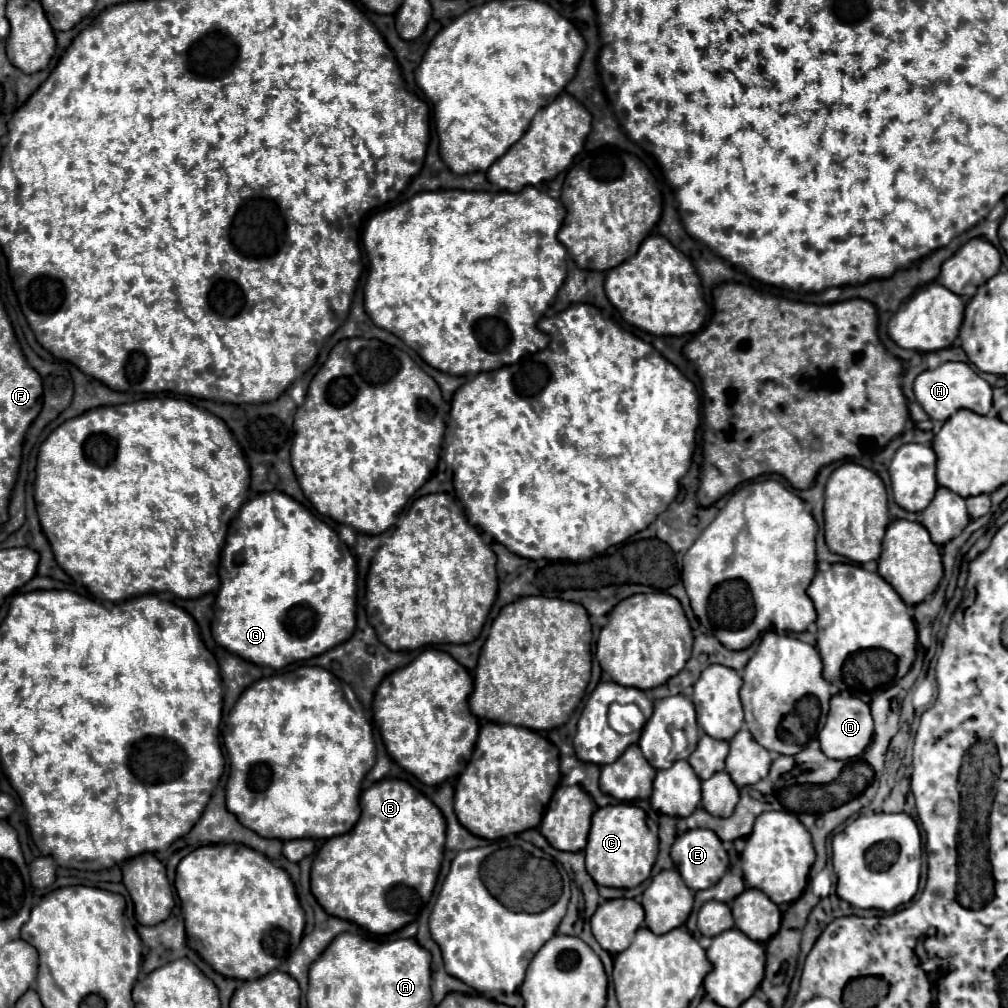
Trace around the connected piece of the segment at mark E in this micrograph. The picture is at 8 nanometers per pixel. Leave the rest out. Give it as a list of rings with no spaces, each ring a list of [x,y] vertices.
[[[687,830],[671,846],[671,860],[691,890],[711,888],[727,872],[719,858],[721,840],[713,830]]]

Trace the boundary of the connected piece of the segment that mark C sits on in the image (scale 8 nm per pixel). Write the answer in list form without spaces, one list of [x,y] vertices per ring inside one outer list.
[[[613,804],[597,808],[593,814],[587,846],[585,864],[591,878],[599,886],[611,888],[635,888],[649,878],[657,858],[658,824],[649,818],[639,806]]]

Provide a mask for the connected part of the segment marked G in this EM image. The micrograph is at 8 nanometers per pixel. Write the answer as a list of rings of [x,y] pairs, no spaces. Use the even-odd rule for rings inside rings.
[[[273,490],[273,492],[263,492],[245,502],[239,510],[239,516],[231,522],[231,530],[227,536],[227,544],[221,554],[221,564],[219,564],[219,576],[221,576],[221,588],[216,594],[216,609],[214,620],[212,621],[212,633],[215,642],[223,646],[225,650],[241,656],[243,660],[249,660],[253,664],[267,664],[271,668],[283,668],[289,662],[295,660],[305,660],[311,656],[319,656],[337,644],[345,642],[353,630],[355,630],[355,590],[357,590],[357,568],[355,568],[355,558],[349,552],[349,548],[339,540],[337,532],[329,528],[323,520],[319,520],[311,510],[307,510],[303,504],[293,500],[291,496]]]

